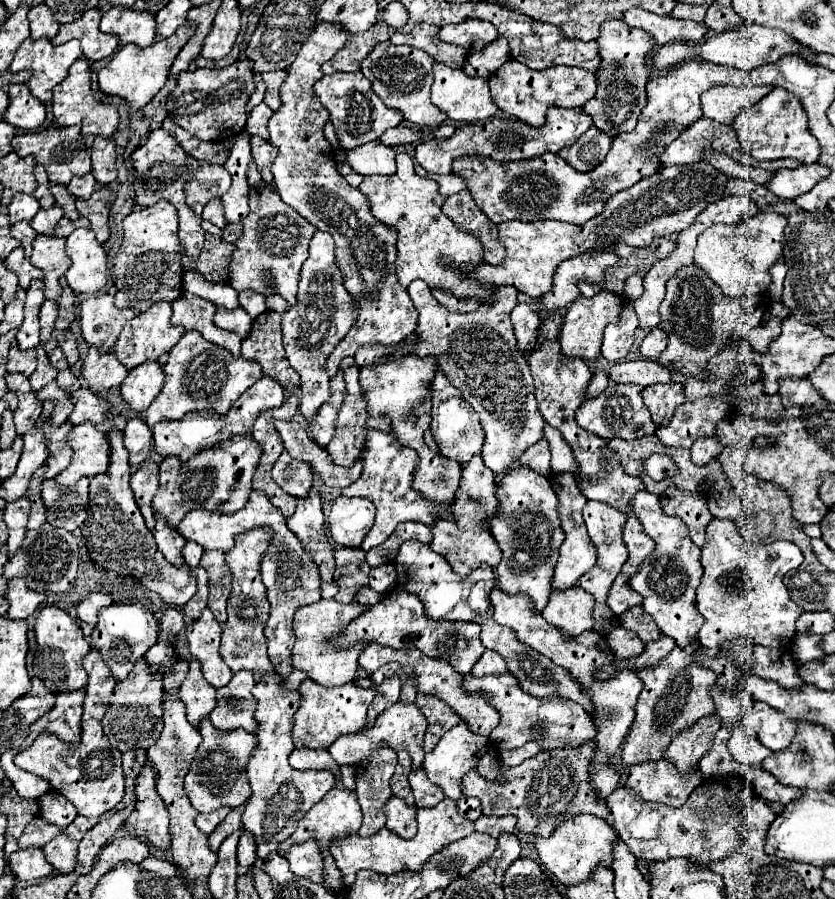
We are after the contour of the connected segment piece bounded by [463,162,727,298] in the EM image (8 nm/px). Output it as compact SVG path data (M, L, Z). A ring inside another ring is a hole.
M695 162L695 164L685 164L685 166L663 166L657 174L653 174L653 176L637 182L635 186L611 196L609 202L605 204L603 214L599 214L597 218L591 218L589 222L585 222L581 226L557 222L557 220L537 220L537 222L509 220L509 222L497 224L499 240L507 250L505 260L501 260L501 264L497 264L497 266L485 263L477 264L477 266L469 264L463 270L467 270L469 278L477 280L479 284L489 284L493 288L515 286L519 292L523 292L531 298L539 298L541 294L549 292L551 282L553 282L553 272L557 270L557 266L565 258L573 258L577 254L583 254L587 250L595 250L595 248L607 248L607 246L617 244L617 242L623 242L623 244L635 246L635 248L647 248L659 236L679 234L681 230L685 230L687 226L691 226L695 222L695 216L699 212L703 212L709 202L717 202L719 198L725 196L725 182L727 182L727 176L707 162Z

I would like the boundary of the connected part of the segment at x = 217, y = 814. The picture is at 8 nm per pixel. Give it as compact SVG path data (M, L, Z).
M219 808L219 810L215 810L215 812L209 812L209 814L199 814L197 816L197 828L201 830L201 832L213 832L221 822L223 822L223 818L227 816L231 812L231 808Z

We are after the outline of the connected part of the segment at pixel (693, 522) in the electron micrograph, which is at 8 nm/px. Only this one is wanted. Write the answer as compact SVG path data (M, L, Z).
M669 486L661 496L661 508L669 516L679 516L687 528L693 544L705 544L705 528L713 520L705 496L699 492L683 492L675 486Z

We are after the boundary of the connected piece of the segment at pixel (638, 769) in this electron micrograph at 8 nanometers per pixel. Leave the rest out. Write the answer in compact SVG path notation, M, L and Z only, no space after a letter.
M665 758L653 762L633 764L625 786L633 788L643 800L661 802L667 806L683 806L689 794L701 784L703 774L699 768L693 768L689 776L679 774Z

